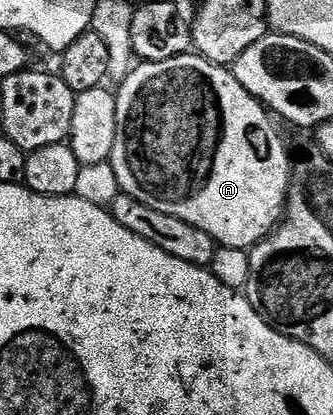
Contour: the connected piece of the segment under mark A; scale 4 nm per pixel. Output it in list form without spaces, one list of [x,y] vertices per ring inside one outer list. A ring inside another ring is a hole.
[[[186,54],[167,58],[163,62],[150,60],[138,63],[129,75],[120,81],[121,89],[116,89],[117,98],[117,133],[111,163],[115,176],[119,178],[122,192],[131,194],[131,198],[139,198],[143,206],[151,206],[151,210],[160,210],[162,214],[171,214],[171,218],[183,218],[191,226],[203,230],[203,234],[211,234],[222,248],[252,249],[253,245],[264,240],[274,228],[282,223],[287,212],[291,195],[291,181],[294,165],[289,164],[289,148],[277,129],[278,121],[274,119],[268,108],[259,103],[250,92],[234,78],[228,67],[212,64],[196,54]]]

